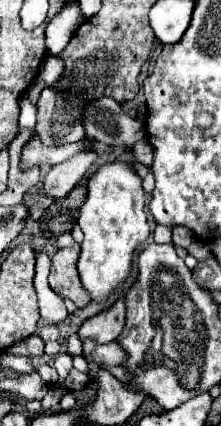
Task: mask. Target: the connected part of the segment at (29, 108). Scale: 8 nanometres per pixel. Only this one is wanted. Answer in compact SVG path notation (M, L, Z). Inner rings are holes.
M29 91L23 95L23 99L19 99L21 105L21 113L19 113L19 127L25 129L33 129L35 121L37 121L37 103L33 103L29 99Z

